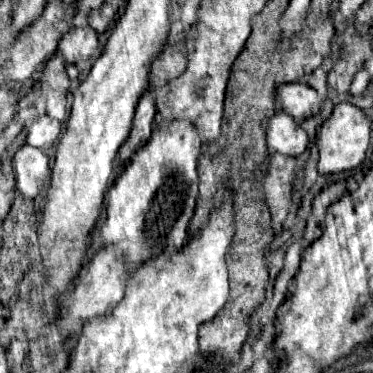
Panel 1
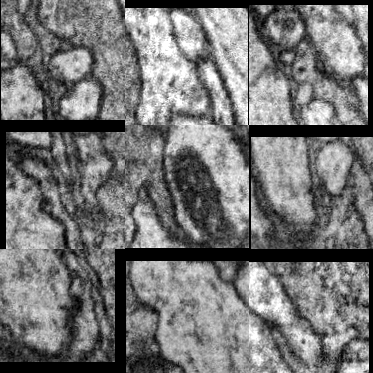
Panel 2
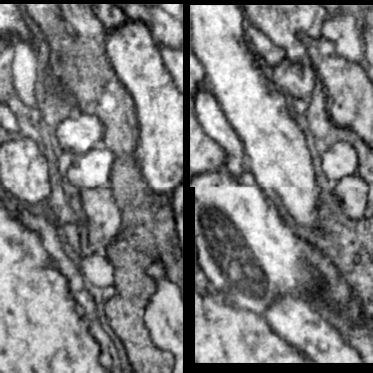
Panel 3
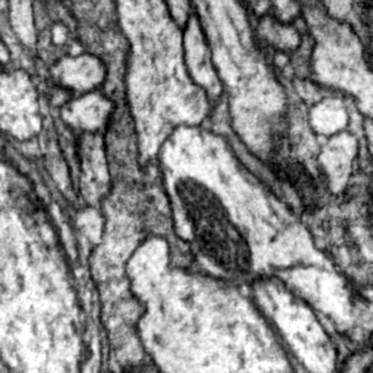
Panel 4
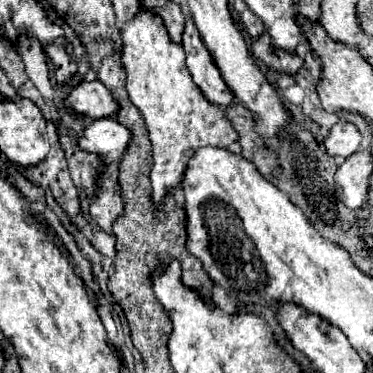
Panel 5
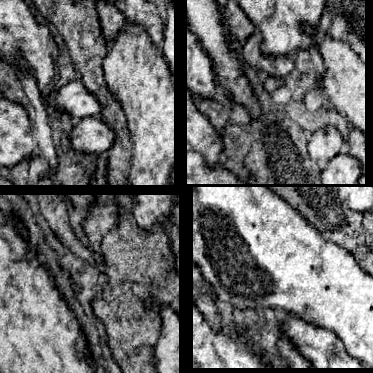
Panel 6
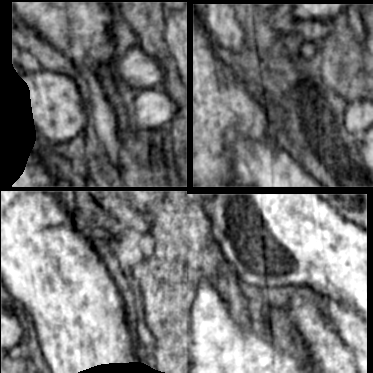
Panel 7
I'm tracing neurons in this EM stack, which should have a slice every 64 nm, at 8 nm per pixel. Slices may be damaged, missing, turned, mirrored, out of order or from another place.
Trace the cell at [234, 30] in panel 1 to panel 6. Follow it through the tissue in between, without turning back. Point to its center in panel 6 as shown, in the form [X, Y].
[160, 119]

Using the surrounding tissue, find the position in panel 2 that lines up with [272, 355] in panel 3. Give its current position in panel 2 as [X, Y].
[243, 329]

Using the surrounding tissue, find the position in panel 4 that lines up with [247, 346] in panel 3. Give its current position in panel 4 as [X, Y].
[220, 311]

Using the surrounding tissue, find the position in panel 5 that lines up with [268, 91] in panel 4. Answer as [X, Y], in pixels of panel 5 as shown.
[284, 112]

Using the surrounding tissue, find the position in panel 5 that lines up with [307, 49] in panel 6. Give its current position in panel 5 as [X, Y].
[312, 51]

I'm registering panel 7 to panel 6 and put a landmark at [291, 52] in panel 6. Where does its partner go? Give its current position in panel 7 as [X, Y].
[329, 14]

